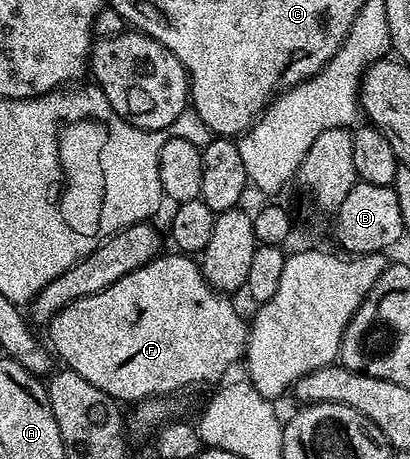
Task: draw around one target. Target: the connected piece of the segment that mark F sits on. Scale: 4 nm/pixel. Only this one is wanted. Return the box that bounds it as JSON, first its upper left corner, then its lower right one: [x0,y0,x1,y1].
[47,253,249,403]

